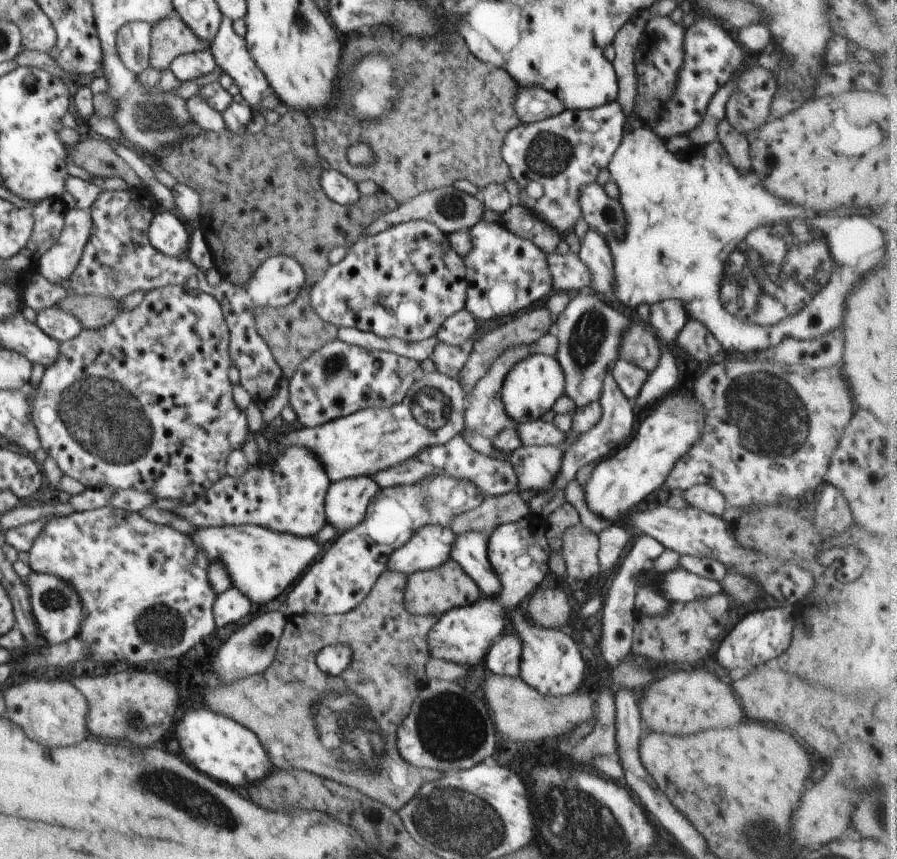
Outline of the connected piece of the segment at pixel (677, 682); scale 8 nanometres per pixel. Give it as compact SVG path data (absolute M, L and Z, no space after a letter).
M701 665L694 666L692 670L683 670L676 672L676 674L670 674L664 679L656 680L654 684L643 688L643 692L646 692L646 694L642 696L642 702L638 705L641 720L644 722L646 729L655 733L688 736L688 734L704 732L708 728L732 728L744 716L742 706L738 704L738 700L732 694L732 688L726 686L722 680L718 680L714 674L706 672Z

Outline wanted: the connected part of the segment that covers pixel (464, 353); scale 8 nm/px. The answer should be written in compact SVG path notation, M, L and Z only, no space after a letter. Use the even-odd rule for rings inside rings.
M478 326L477 332L460 346L452 346L445 342L438 341L431 354L432 362L438 371L450 378L457 379L464 365L469 359L474 343L487 333L486 330Z

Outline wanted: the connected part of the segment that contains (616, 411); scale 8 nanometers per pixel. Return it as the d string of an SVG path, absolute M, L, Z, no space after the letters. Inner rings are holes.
M612 370L608 371L604 377L599 403L603 412L601 419L594 428L582 433L569 449L564 450L560 472L548 489L564 490L565 486L577 476L578 469L582 465L598 462L598 460L610 456L616 448L620 448L632 436L632 432L634 432L634 420L636 420L634 418L634 410L632 409L634 404L620 390Z

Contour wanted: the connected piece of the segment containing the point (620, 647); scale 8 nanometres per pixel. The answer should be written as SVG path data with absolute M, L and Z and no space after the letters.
M639 536L624 560L620 562L618 573L614 576L612 584L610 584L606 600L604 600L604 606L601 608L603 614L603 619L601 620L602 634L600 634L600 640L598 640L600 642L600 652L602 652L600 659L606 660L610 670L615 669L620 663L631 657L633 625L636 622L633 615L635 596L636 591L639 589L638 575L650 570L653 560L656 560L665 550L665 546L653 536Z

